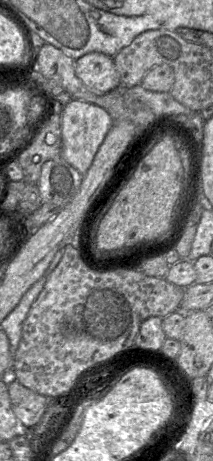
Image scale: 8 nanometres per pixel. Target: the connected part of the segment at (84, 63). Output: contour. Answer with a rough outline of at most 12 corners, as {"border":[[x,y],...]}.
{"border":[[91,52],[75,74],[93,93],[120,86],[113,57]]}

